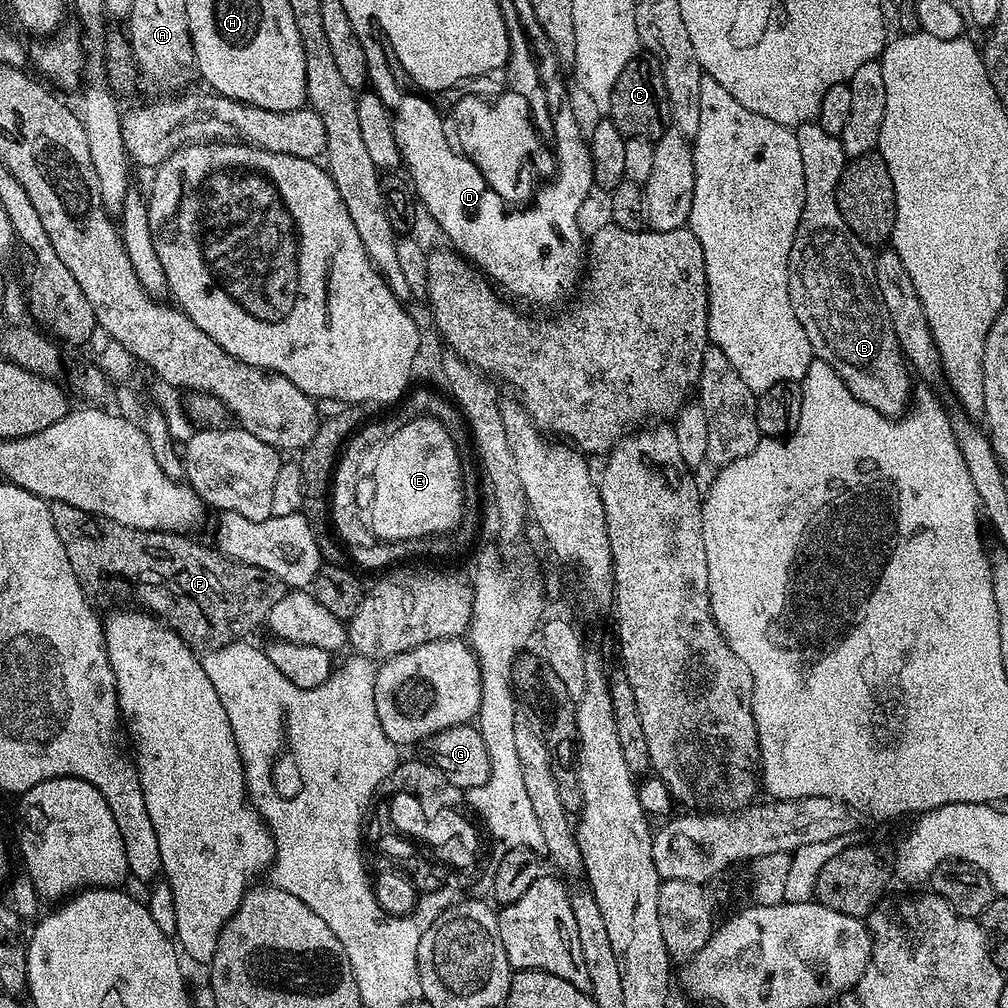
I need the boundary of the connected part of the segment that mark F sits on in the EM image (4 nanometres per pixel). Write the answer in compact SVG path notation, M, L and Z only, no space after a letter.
M53 500L50 507L54 530L58 530L62 546L66 546L66 558L70 558L85 593L93 597L116 596L120 588L108 579L121 580L143 611L164 621L197 654L213 652L247 637L251 628L267 621L274 602L286 591L286 585L274 574L231 560L215 547L207 548L191 540L191 535L143 532L70 506L65 500Z

